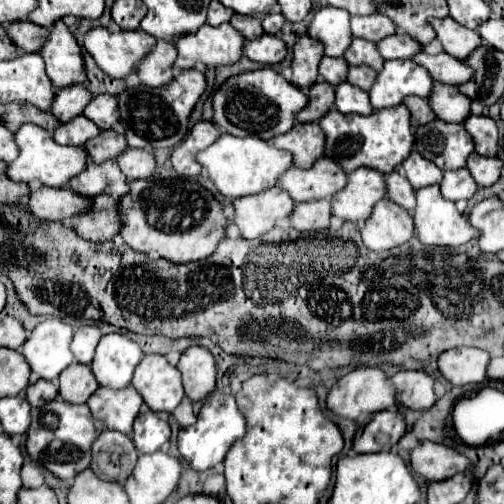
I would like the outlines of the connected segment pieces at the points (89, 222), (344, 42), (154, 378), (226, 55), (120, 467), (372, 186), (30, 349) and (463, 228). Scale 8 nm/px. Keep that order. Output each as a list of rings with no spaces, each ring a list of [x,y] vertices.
[[[106,194],[92,198],[92,210],[74,216],[74,230],[90,242],[112,240],[122,230],[122,220],[118,220],[118,200]]]
[[[334,6],[320,8],[308,26],[308,36],[324,44],[326,56],[344,56],[346,46],[350,46],[352,40],[350,14]]]
[[[146,354],[132,378],[132,386],[154,412],[172,412],[184,398],[182,378],[176,366],[160,354]]]
[[[204,24],[198,32],[176,40],[178,58],[174,62],[174,74],[178,76],[178,72],[194,68],[196,62],[214,68],[234,64],[242,56],[244,42],[246,40],[232,24]]]
[[[104,430],[94,440],[92,456],[94,456],[94,460],[92,460],[90,468],[100,478],[122,484],[134,470],[134,464],[138,460],[138,450],[134,448],[134,444],[128,436],[122,436],[120,432]]]
[[[358,168],[348,176],[348,186],[334,194],[334,216],[350,222],[366,220],[374,204],[386,196],[386,182],[378,170]]]
[[[44,320],[30,332],[20,352],[34,374],[42,380],[56,380],[60,372],[74,362],[70,352],[72,336],[74,330],[62,320]]]
[[[438,184],[416,190],[416,200],[414,224],[422,244],[454,248],[478,238],[476,228],[456,210],[454,202],[442,198]]]

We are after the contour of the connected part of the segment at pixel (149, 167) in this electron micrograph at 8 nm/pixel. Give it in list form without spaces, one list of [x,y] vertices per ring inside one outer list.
[[[128,148],[124,154],[118,156],[116,160],[126,174],[126,178],[138,180],[138,178],[152,178],[156,172],[156,158],[148,150],[138,150],[138,148]]]

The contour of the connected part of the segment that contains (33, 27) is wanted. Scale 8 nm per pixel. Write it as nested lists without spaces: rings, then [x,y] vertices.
[[[14,22],[8,28],[8,36],[12,38],[12,42],[22,48],[24,52],[40,52],[42,44],[48,40],[50,30],[44,26],[38,26],[34,22]]]

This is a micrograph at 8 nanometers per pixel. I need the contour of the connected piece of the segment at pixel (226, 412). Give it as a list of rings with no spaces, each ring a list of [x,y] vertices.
[[[212,394],[204,404],[202,410],[198,412],[198,418],[192,426],[182,428],[178,434],[178,452],[182,458],[190,464],[192,470],[204,472],[220,464],[234,444],[234,440],[242,438],[246,432],[246,420],[240,414],[234,396],[222,396],[222,394]]]

